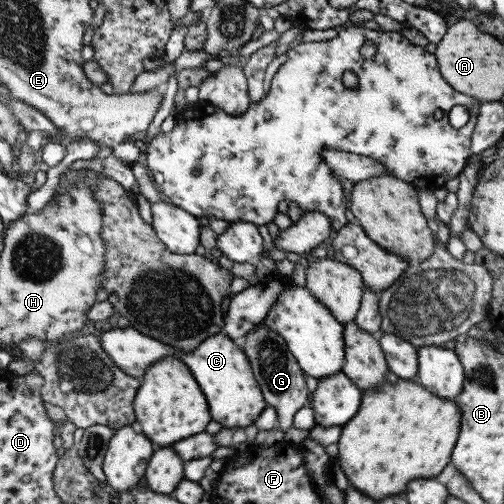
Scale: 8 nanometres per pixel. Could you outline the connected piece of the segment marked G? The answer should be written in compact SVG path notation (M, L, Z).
M265 325L251 327L239 347L243 350L247 358L254 380L259 386L266 405L269 405L277 411L277 427L281 431L287 430L292 426L292 416L307 404L307 389L305 384L305 374L296 363L295 357L289 354L285 346L285 341L277 332L267 329Z

